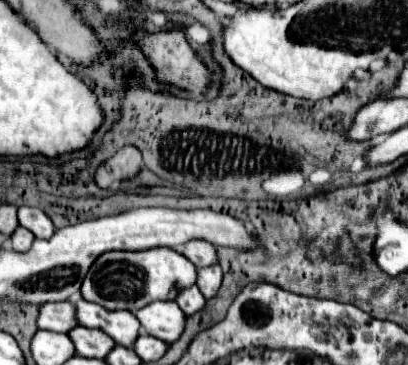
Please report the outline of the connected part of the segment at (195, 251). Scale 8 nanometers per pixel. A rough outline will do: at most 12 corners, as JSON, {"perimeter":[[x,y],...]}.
{"perimeter":[[187,242],[183,256],[195,266],[217,264],[209,242]]}

